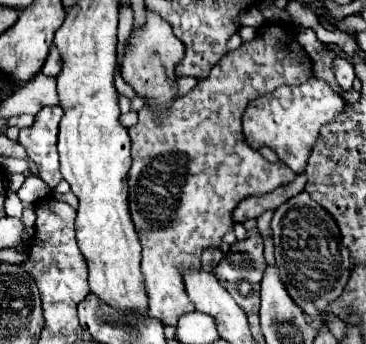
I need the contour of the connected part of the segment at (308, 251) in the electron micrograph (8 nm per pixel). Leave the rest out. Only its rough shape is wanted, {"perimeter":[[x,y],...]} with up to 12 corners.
{"perimeter":[[306,192],[274,212],[276,264],[302,312],[342,294],[350,252]]}

